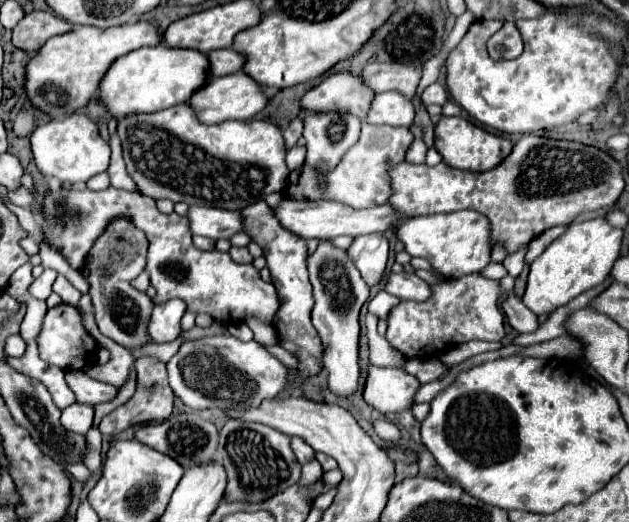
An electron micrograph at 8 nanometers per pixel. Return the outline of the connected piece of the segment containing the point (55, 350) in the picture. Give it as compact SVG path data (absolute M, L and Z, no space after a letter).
M60 304L56 308L50 308L44 318L42 332L38 336L38 348L40 348L40 358L48 364L54 364L62 370L80 370L94 360L96 352L96 342L90 334L86 334L82 326L82 316L74 306Z

